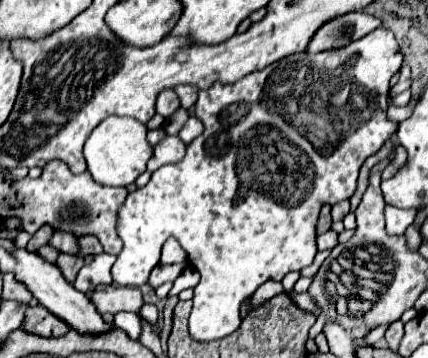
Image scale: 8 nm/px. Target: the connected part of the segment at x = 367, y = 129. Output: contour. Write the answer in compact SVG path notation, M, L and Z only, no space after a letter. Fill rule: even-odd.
M378 27L374 33L350 43L348 47L340 47L340 49L332 49L332 51L322 51L316 55L308 55L308 53L294 53L288 55L272 65L268 65L262 71L250 73L244 79L236 81L234 85L224 85L220 81L216 81L210 89L202 89L198 91L198 101L196 101L196 117L204 123L204 133L198 135L190 145L186 145L186 155L182 161L178 163L170 163L170 165L162 165L160 169L156 169L152 173L152 179L148 185L128 193L126 201L120 205L118 209L118 221L116 221L116 231L120 235L120 239L124 241L124 249L118 255L114 267L112 267L112 275L114 281L122 287L140 287L146 283L146 277L150 275L150 271L158 265L160 261L160 249L162 243L168 237L176 237L182 245L182 249L188 253L188 263L200 273L200 283L194 289L194 309L190 313L190 335L198 341L216 341L222 339L230 333L234 333L240 327L240 303L250 297L262 283L266 281L282 281L286 273L290 271L300 271L302 267L310 265L314 255L316 255L316 221L318 221L318 213L320 207L330 203L340 203L344 199L350 199L356 191L356 181L358 181L358 171L362 167L362 163L374 155L396 131L398 131L398 123L388 121L386 117L386 107L388 107L388 89L390 89L390 79L400 71L404 61L404 55L392 35L392 31ZM262 125L272 125L280 131L280 135L284 135L282 139L278 137L248 137L250 133L260 133Z

